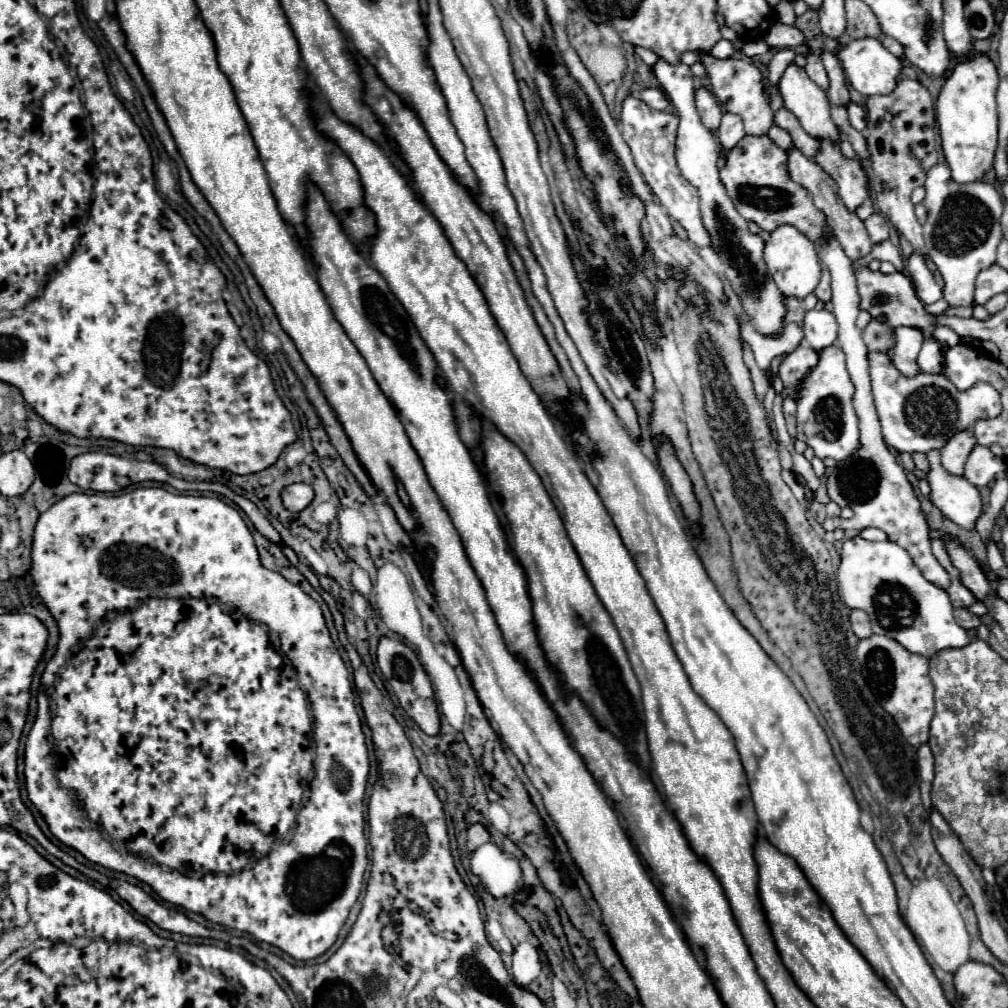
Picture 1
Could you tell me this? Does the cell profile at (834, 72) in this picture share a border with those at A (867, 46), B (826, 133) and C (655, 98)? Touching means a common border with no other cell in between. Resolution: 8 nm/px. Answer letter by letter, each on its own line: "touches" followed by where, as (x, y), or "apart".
A: touches (843, 70)
B: touches (828, 98)
C: apart

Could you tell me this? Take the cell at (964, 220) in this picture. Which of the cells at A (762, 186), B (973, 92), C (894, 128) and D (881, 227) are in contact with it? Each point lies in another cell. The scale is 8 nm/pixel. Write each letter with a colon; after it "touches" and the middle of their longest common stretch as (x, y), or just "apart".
A: apart
B: touches (956, 180)
C: touches (931, 258)
D: apart

